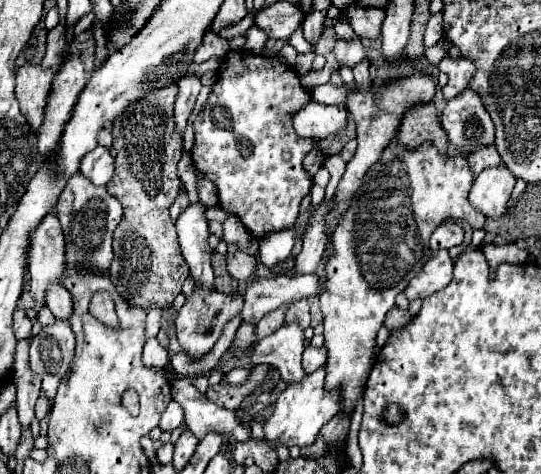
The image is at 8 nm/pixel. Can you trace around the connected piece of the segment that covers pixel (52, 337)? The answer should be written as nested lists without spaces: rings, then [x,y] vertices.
[[[56,320],[52,326],[44,326],[30,346],[30,368],[42,378],[42,394],[50,400],[56,398],[56,390],[70,370],[74,358],[76,338],[68,322]]]

